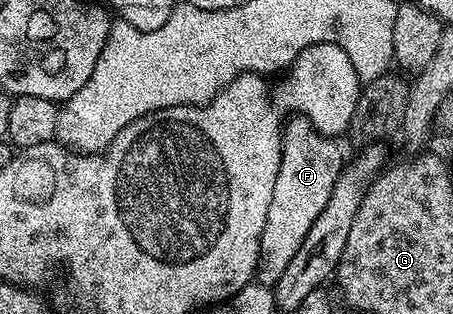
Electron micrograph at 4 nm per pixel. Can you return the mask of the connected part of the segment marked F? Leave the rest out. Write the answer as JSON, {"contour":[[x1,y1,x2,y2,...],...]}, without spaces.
{"contour":[[291,116,283,127,283,151,281,168,277,172,277,184,273,184,273,200,269,203,269,216,261,232,257,278,260,283,273,284,289,268,289,260,297,256,297,248,305,244,305,236,313,228,317,216,321,216,329,196,333,196,333,184,343,171,345,157,339,151,340,143,326,138,302,116]]}

